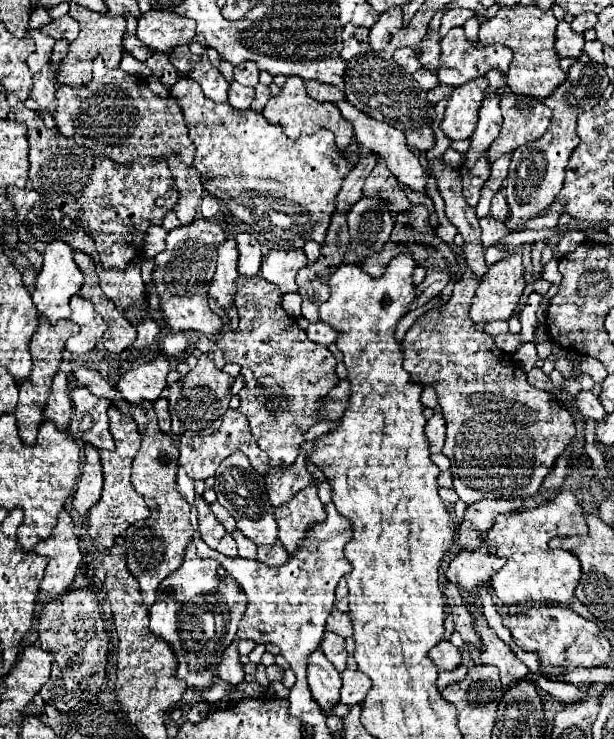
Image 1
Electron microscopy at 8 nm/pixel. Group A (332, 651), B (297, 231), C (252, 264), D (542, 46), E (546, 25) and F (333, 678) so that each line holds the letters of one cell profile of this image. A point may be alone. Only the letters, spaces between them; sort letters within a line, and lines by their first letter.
A
B
C
D E
F

